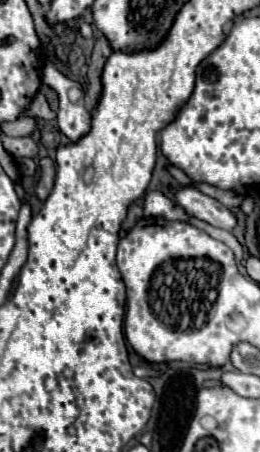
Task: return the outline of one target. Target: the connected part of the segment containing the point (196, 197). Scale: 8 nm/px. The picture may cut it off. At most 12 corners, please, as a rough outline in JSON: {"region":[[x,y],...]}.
{"region":[[173,187],[193,217],[231,231],[235,215],[195,187]]}

